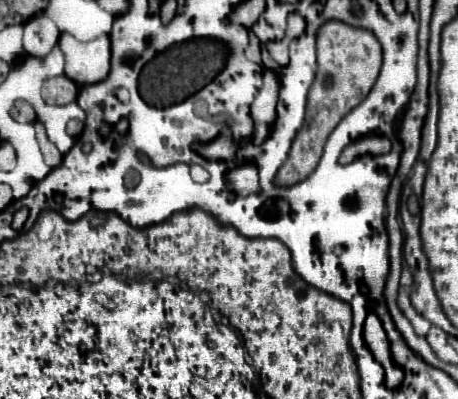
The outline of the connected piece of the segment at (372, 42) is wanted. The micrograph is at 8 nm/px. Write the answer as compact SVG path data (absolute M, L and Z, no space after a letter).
M325 21L317 31L317 75L309 89L309 101L307 101L307 123L297 133L295 143L289 151L287 161L277 171L275 183L279 187L295 185L303 179L307 179L323 153L323 145L329 137L329 133L337 127L337 123L353 109L357 107L367 93L371 91L377 75L381 69L381 45L377 37L361 27L351 27L343 21Z

